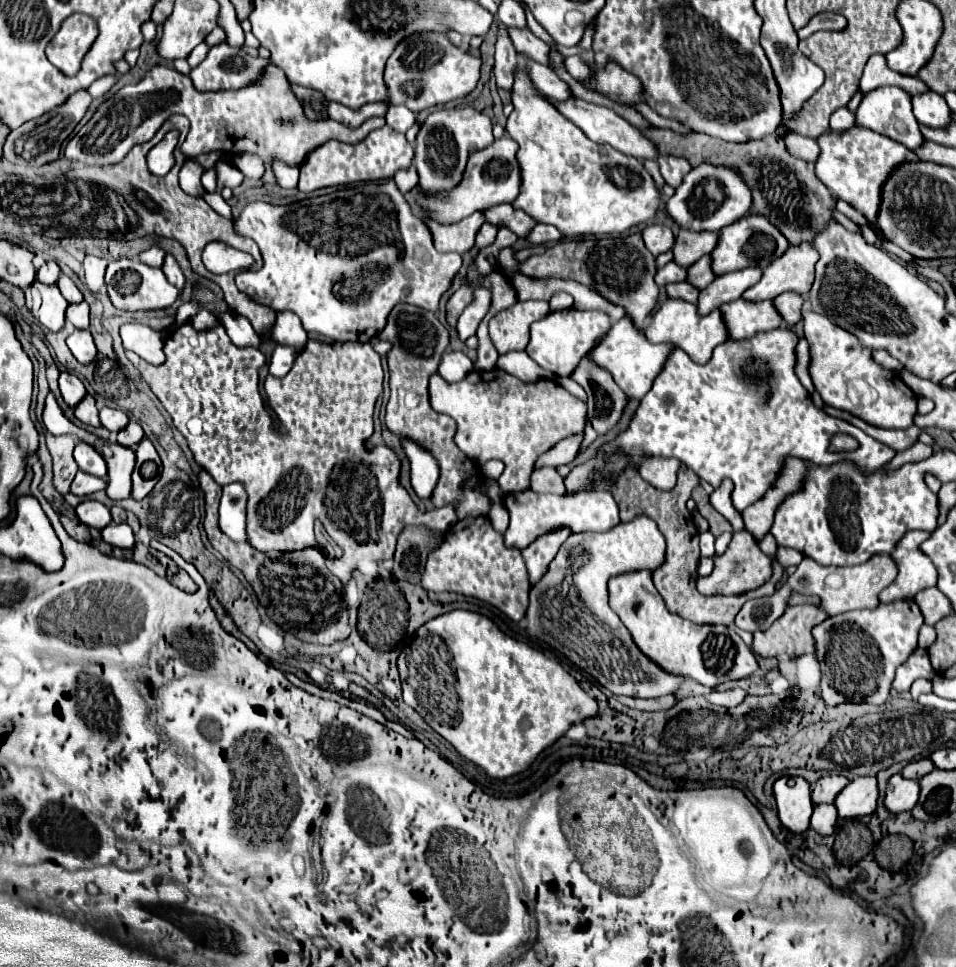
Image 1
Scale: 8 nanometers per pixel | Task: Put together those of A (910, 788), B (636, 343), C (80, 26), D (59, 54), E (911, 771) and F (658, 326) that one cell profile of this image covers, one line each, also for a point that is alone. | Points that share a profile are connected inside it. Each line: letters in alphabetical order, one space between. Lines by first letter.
A
B
C D
E
F

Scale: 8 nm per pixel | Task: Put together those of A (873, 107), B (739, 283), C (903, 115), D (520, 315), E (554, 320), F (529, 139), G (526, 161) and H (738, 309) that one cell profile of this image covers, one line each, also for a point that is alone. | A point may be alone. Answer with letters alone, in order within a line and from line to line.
A C
B
D
E
F G
H

